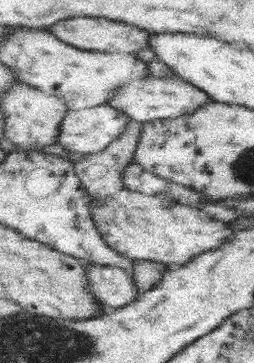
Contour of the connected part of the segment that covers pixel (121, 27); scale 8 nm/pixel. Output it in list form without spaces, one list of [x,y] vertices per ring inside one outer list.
[[[78,17],[56,22],[48,27],[57,38],[71,46],[82,50],[100,51],[109,53],[136,53],[151,46],[153,34],[149,30],[137,27],[122,21],[115,21],[108,18]]]

